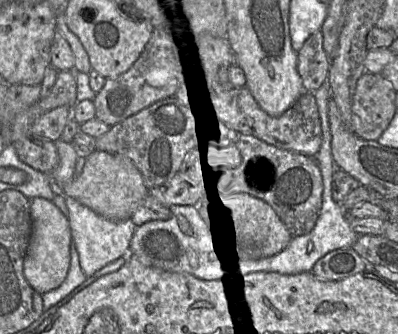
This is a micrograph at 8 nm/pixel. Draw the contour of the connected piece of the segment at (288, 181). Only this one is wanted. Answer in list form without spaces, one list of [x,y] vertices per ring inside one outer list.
[[[241,134],[241,164],[231,169],[233,189],[268,202],[293,237],[310,233],[322,207],[323,180],[314,157],[284,150],[248,134]]]

